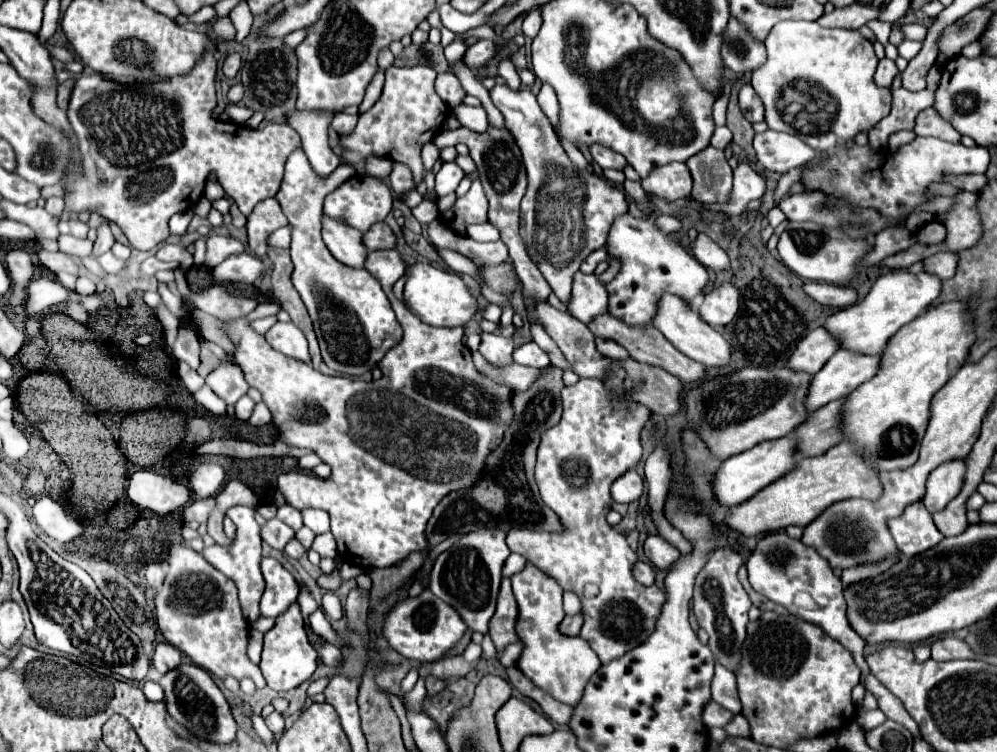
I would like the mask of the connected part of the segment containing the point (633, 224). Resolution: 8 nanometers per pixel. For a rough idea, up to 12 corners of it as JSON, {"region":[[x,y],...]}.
{"region":[[617,218],[609,314],[651,324],[663,292],[687,302],[707,270],[651,220]]}

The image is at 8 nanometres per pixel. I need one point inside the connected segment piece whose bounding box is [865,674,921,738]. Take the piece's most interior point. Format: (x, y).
(889, 704)

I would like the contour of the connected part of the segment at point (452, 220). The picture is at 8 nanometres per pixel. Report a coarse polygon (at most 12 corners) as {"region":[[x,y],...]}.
{"region":[[475,178],[439,220],[457,236],[487,222],[487,198]]}

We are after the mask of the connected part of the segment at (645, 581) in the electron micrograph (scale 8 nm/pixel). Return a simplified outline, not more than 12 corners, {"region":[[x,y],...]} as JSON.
{"region":[[637,560],[633,578],[643,586],[655,582],[651,564]]}

